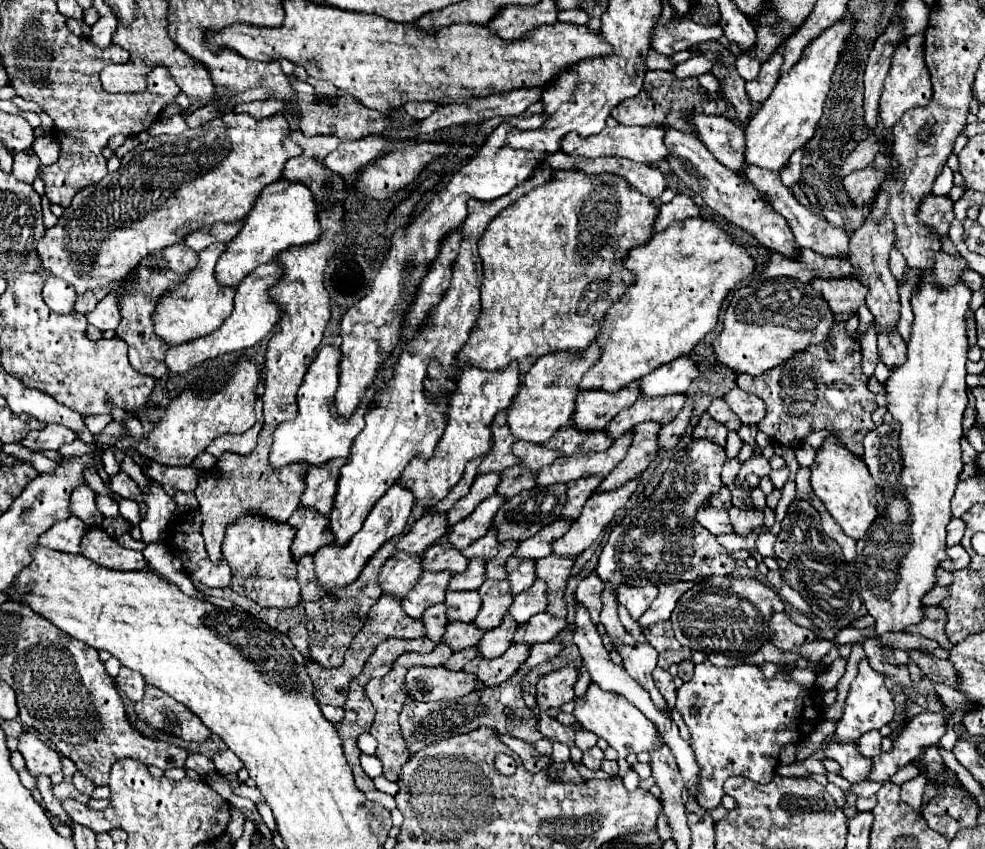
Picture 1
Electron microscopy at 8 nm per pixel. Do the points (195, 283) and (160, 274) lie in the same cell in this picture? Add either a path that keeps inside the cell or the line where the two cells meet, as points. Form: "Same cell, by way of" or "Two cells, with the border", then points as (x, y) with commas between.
Two cells, with the border (158, 302), (163, 295), (166, 295), (166, 292), (177, 288), (178, 284), (181, 284), (184, 278), (195, 269), (195, 265), (199, 262), (199, 256)

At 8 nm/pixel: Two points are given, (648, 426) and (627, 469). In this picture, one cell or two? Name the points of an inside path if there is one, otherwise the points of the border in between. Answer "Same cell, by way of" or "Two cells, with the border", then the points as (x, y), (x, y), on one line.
Same cell, by way of (638, 448)

